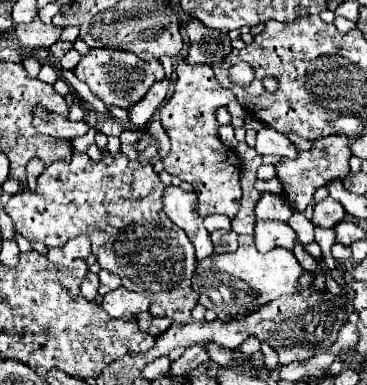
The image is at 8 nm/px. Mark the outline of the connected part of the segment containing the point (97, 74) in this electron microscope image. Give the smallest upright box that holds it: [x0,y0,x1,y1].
[74,48,164,108]

